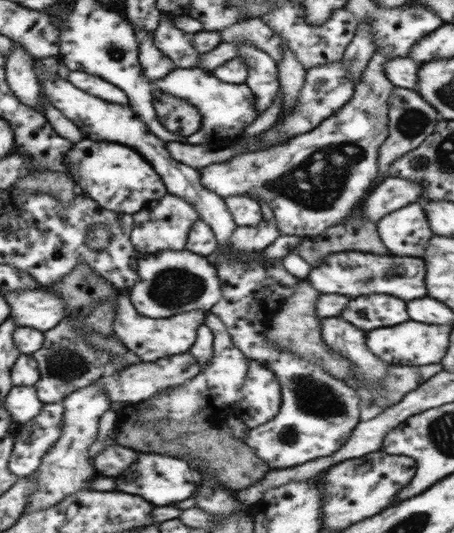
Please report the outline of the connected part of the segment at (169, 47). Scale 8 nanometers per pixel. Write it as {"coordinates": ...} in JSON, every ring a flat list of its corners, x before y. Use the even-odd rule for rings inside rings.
{"coordinates":[[162,17,153,33,154,45,175,63,176,68,198,66,201,58,192,45,194,33,177,30,169,17]]}

